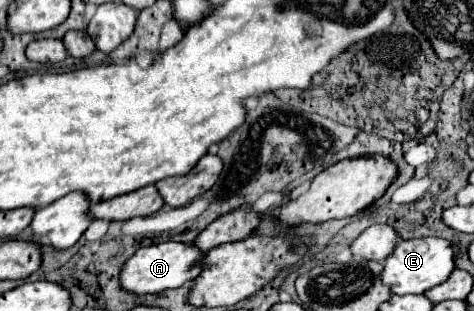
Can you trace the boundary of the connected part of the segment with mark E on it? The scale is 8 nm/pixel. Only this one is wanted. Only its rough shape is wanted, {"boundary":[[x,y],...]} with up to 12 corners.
{"boundary":[[440,237],[400,241],[380,277],[396,295],[444,283],[454,253]]}

